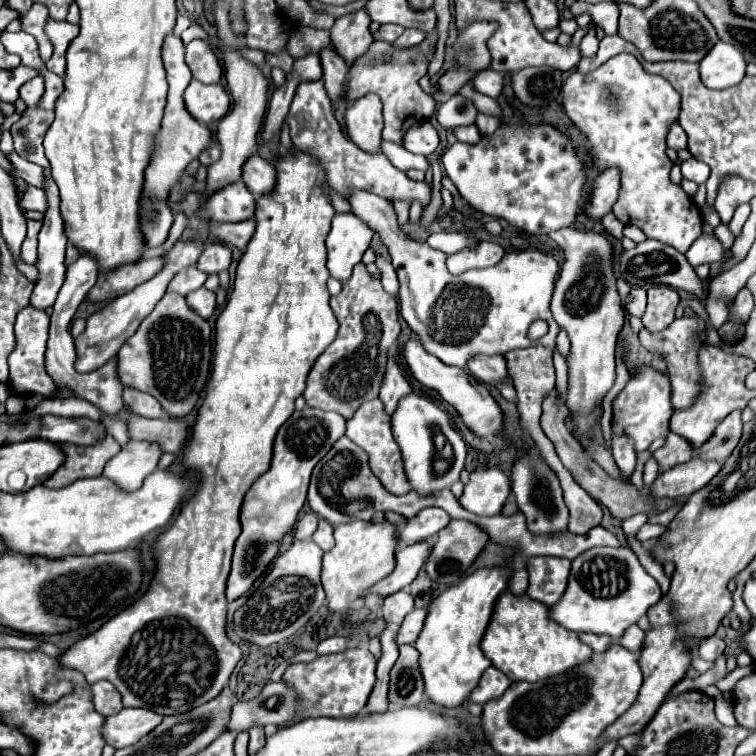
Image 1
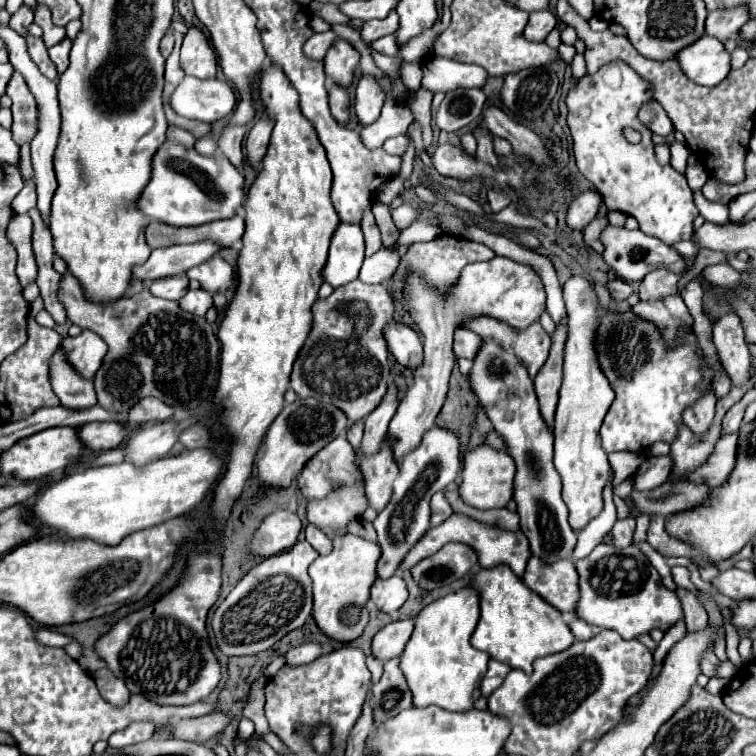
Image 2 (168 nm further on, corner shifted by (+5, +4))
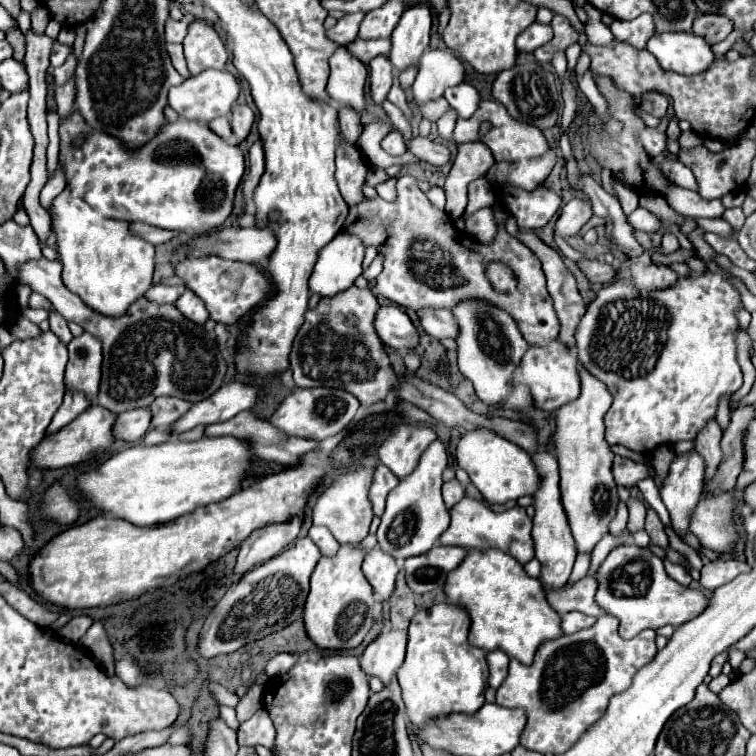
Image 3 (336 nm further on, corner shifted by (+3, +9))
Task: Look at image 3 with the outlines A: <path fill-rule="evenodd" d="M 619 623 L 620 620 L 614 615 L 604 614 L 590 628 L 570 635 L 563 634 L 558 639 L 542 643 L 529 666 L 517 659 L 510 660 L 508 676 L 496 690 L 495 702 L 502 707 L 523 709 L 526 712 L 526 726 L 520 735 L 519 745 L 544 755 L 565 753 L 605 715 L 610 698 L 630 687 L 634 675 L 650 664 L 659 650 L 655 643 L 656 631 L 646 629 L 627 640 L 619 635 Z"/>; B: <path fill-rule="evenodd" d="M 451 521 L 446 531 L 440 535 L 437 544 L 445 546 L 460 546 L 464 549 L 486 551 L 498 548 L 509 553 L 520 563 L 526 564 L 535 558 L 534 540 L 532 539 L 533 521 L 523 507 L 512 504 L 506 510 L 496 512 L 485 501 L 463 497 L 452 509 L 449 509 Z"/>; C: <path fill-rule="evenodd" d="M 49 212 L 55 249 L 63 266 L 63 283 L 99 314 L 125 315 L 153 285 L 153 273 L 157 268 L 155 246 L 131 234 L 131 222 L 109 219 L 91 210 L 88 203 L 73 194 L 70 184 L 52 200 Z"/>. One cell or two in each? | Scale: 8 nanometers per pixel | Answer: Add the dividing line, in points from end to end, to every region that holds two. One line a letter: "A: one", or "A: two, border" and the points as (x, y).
A: one
B: one
C: one

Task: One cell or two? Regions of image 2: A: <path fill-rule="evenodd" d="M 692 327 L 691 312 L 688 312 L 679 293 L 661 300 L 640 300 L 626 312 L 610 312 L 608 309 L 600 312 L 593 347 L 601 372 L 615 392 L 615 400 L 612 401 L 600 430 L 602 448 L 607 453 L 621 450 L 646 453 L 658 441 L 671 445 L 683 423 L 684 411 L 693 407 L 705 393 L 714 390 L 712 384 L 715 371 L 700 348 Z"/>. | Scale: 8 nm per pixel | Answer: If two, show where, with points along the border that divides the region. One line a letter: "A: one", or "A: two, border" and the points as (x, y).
A: two, border (631, 309), (649, 319), (668, 341), (674, 339), (682, 326), (691, 328)

